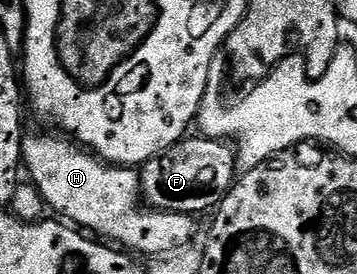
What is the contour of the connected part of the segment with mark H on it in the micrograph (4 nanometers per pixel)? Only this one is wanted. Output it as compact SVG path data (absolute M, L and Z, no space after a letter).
M51 133L41 138L25 137L22 155L23 169L32 177L29 178L31 185L40 193L49 211L57 210L61 219L85 231L93 230L88 232L109 243L119 244L128 252L137 250L140 254L172 256L191 243L188 241L196 230L192 223L195 221L186 214L171 214L143 205L140 175L135 169L111 165L73 139Z

